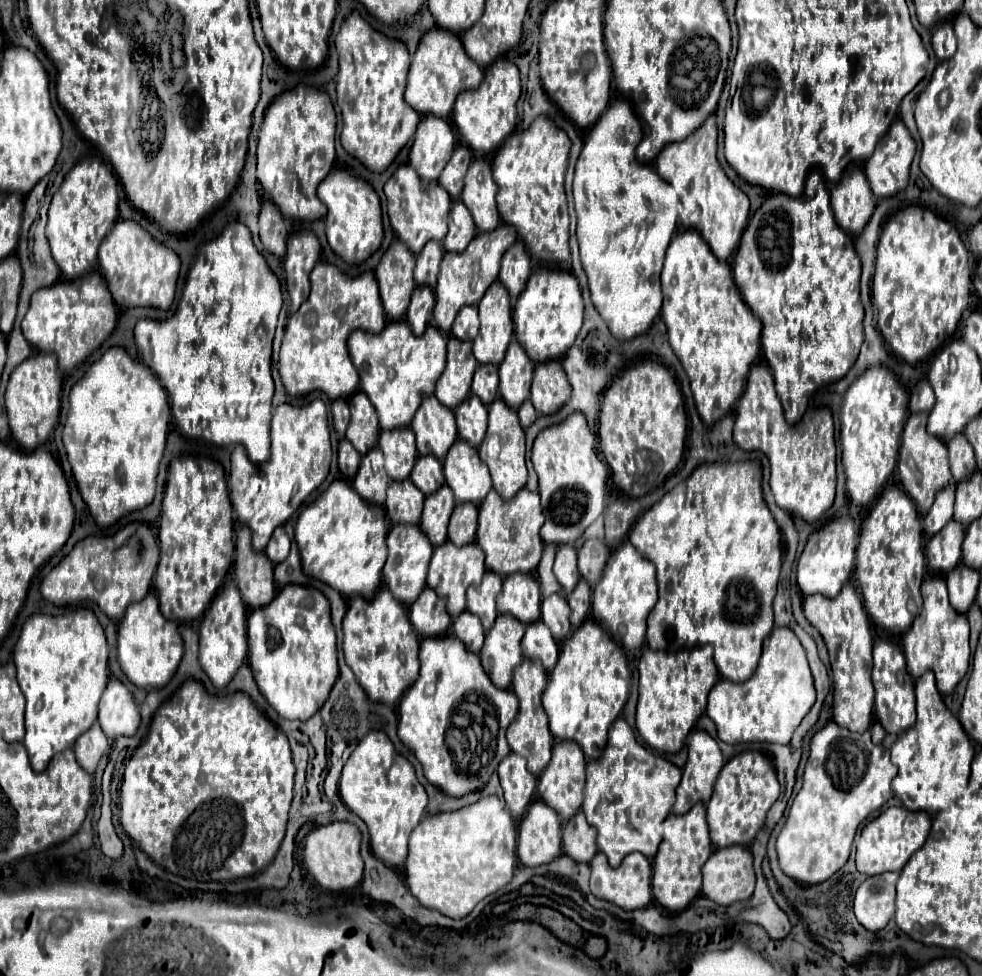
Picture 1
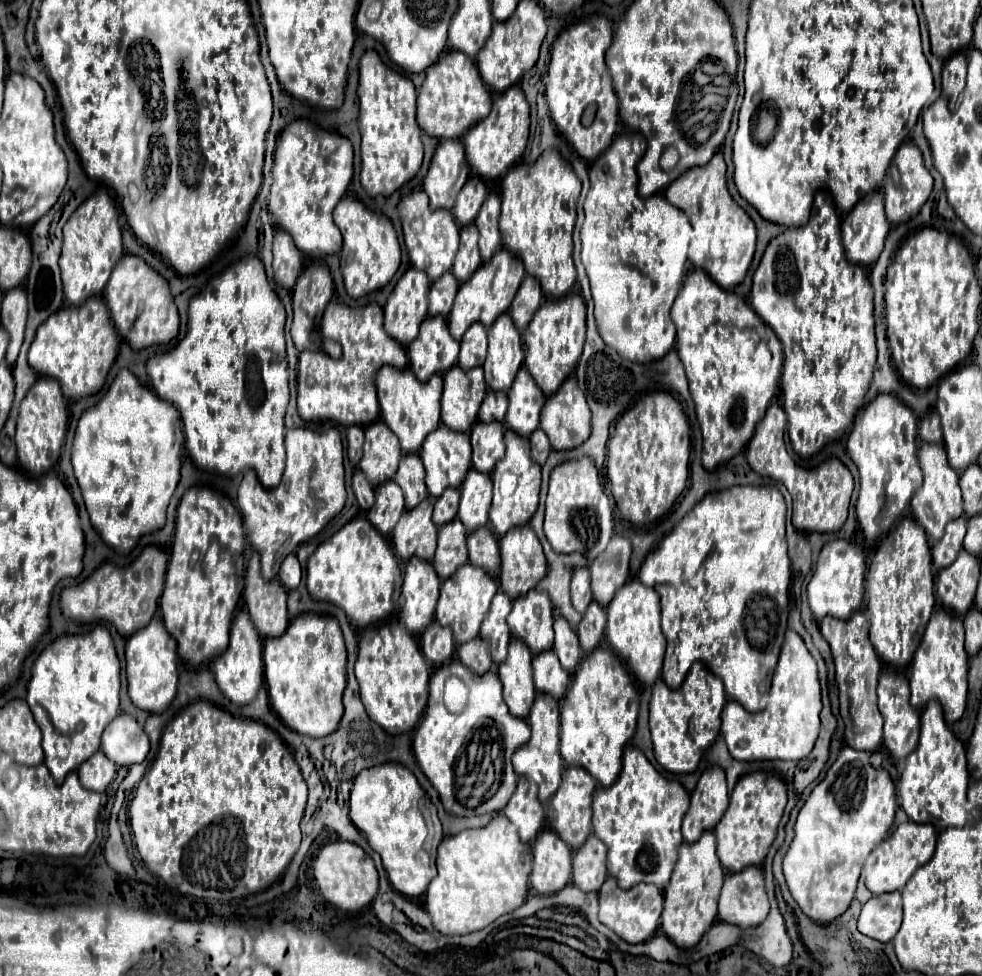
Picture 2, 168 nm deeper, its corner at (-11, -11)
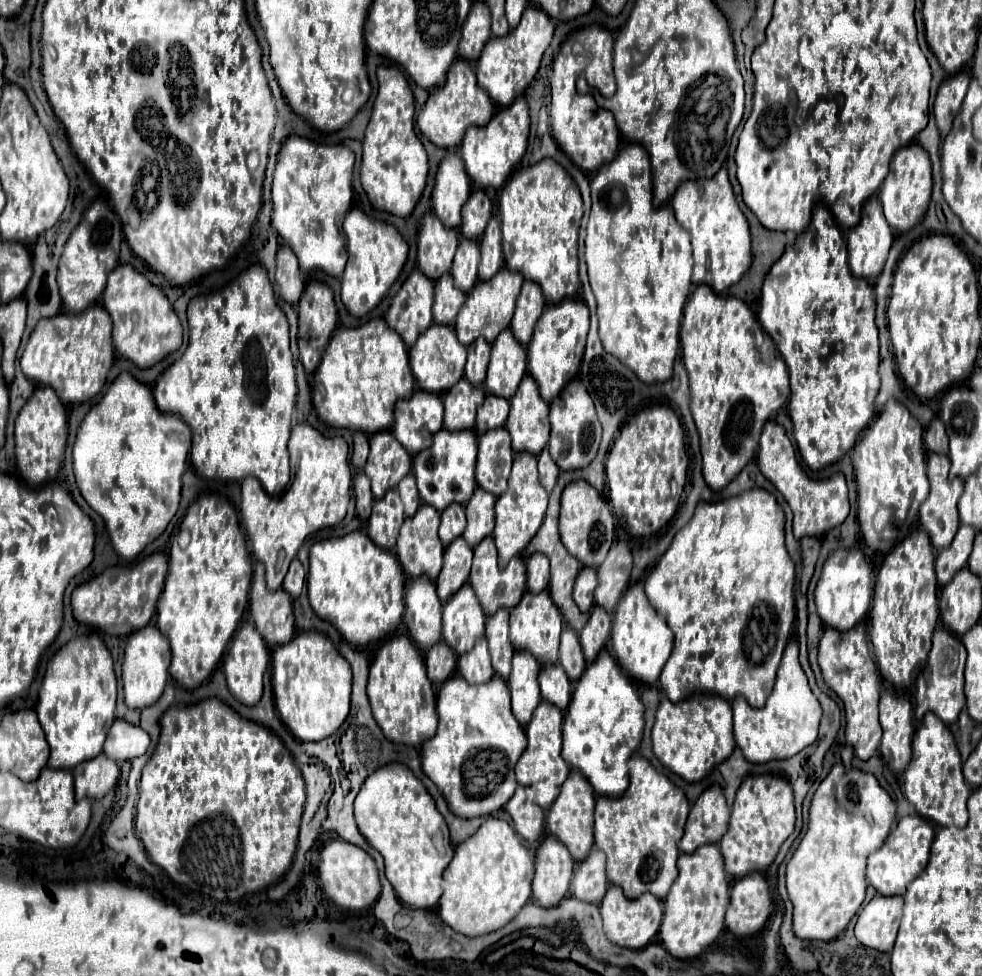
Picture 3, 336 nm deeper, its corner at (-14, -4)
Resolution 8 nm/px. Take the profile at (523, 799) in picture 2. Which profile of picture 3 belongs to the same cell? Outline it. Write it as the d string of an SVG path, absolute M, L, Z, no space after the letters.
M519 785L515 795L505 805L505 809L511 815L517 833L527 843L539 841L545 829L545 813L543 809L539 809L539 805L535 805L535 793L531 793L531 789Z

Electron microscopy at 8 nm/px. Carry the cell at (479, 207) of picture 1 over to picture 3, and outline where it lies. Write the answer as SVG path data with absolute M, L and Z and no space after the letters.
M493 215L485 227L481 237L481 263L479 263L479 279L489 279L503 267L503 251L501 251L501 233L499 219Z

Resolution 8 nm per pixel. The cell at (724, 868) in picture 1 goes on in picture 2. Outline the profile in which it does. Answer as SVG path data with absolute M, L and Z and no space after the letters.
M748 866L742 872L728 874L724 878L724 886L718 896L718 920L740 928L750 928L750 926L760 926L766 920L766 916L768 916L768 898L766 898L764 876L760 868Z

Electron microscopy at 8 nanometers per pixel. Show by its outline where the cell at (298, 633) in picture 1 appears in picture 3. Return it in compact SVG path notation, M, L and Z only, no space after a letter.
M299 631L287 645L279 645L271 653L271 677L275 707L301 741L321 741L333 735L349 713L351 667L337 653L333 641L319 631Z

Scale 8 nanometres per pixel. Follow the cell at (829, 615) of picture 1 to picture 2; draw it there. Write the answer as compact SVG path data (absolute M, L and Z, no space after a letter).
M856 612L850 620L838 620L828 616L820 620L818 626L834 658L836 684L840 692L840 714L846 724L846 742L854 750L874 752L882 744L882 716L876 706L876 684L882 662L876 656L872 642L868 640L868 620L862 612Z

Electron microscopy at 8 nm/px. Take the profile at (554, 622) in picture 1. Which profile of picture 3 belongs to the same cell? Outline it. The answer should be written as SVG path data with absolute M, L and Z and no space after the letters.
M571 627L563 629L563 637L561 637L561 645L559 645L559 663L571 681L579 679L583 669L587 667L583 649L579 649L579 637Z

